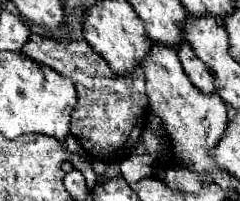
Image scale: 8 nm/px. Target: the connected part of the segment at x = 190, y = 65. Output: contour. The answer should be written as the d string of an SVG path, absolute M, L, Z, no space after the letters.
M186 41L178 47L178 57L180 57L180 63L182 63L186 75L190 77L190 81L204 93L214 93L214 83L212 83L212 75L210 75L208 67L194 55L192 47Z

